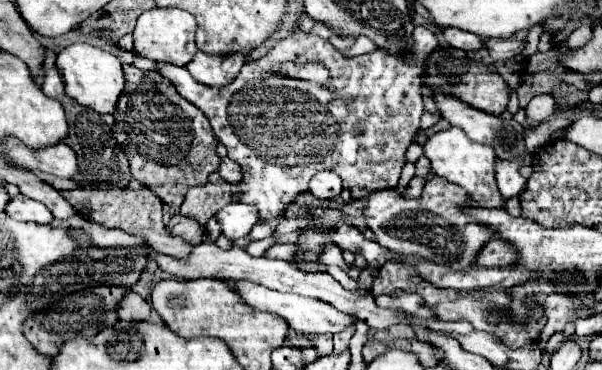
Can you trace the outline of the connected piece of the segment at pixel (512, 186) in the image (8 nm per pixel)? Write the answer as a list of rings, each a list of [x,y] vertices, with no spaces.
[[[498,162],[496,180],[498,180],[498,188],[500,188],[500,194],[502,194],[504,200],[520,196],[524,186],[526,186],[526,178],[520,176],[520,172],[518,172],[520,166],[522,164],[502,164],[502,162]]]

